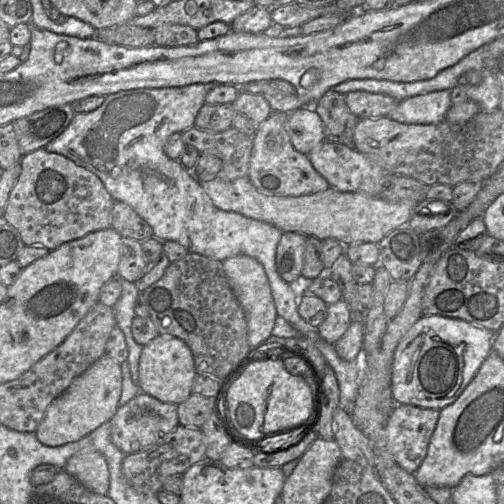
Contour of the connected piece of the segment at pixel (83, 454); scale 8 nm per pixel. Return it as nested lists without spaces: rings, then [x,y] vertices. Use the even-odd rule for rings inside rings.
[[[81,450],[71,456],[63,469],[87,489],[107,495],[110,484],[108,466],[104,456],[96,450]]]

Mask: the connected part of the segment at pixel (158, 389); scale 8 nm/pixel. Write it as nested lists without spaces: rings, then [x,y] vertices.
[[[160,334],[143,346],[139,361],[140,393],[164,403],[180,404],[193,393],[197,374],[192,351],[183,340],[170,334]]]

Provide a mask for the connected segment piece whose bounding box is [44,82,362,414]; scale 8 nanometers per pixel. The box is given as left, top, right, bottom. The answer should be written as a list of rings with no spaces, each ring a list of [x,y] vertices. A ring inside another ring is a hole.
[[[195,83],[179,87],[137,88],[109,94],[102,105],[94,111],[76,113],[67,129],[44,148],[67,157],[97,175],[112,198],[132,207],[152,227],[154,237],[157,239],[176,241],[186,247],[189,253],[197,253],[220,261],[236,255],[247,255],[258,260],[267,274],[277,315],[284,318],[300,335],[314,342],[336,375],[340,390],[340,407],[351,414],[362,380],[362,357],[361,360],[355,361],[343,360],[337,354],[335,346],[320,337],[318,327],[311,326],[300,316],[298,312],[300,291],[297,283],[284,281],[276,266],[276,250],[284,232],[271,224],[217,208],[193,171],[186,169],[179,159],[171,159],[165,153],[168,138],[173,133],[182,133],[195,124],[197,114],[205,104],[206,94],[216,85],[218,83]]]

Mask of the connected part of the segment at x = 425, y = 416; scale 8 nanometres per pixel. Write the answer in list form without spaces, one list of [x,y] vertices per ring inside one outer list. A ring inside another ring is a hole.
[[[408,404],[396,405],[385,430],[395,461],[406,471],[414,473],[428,451],[440,410]]]

